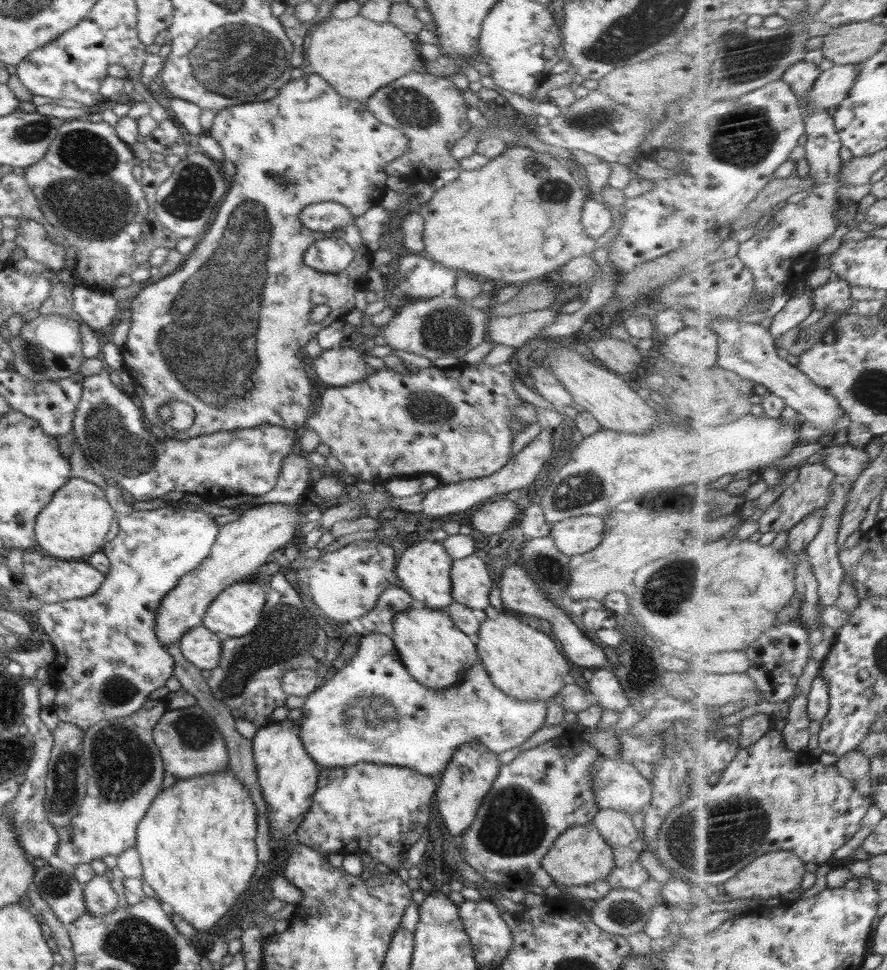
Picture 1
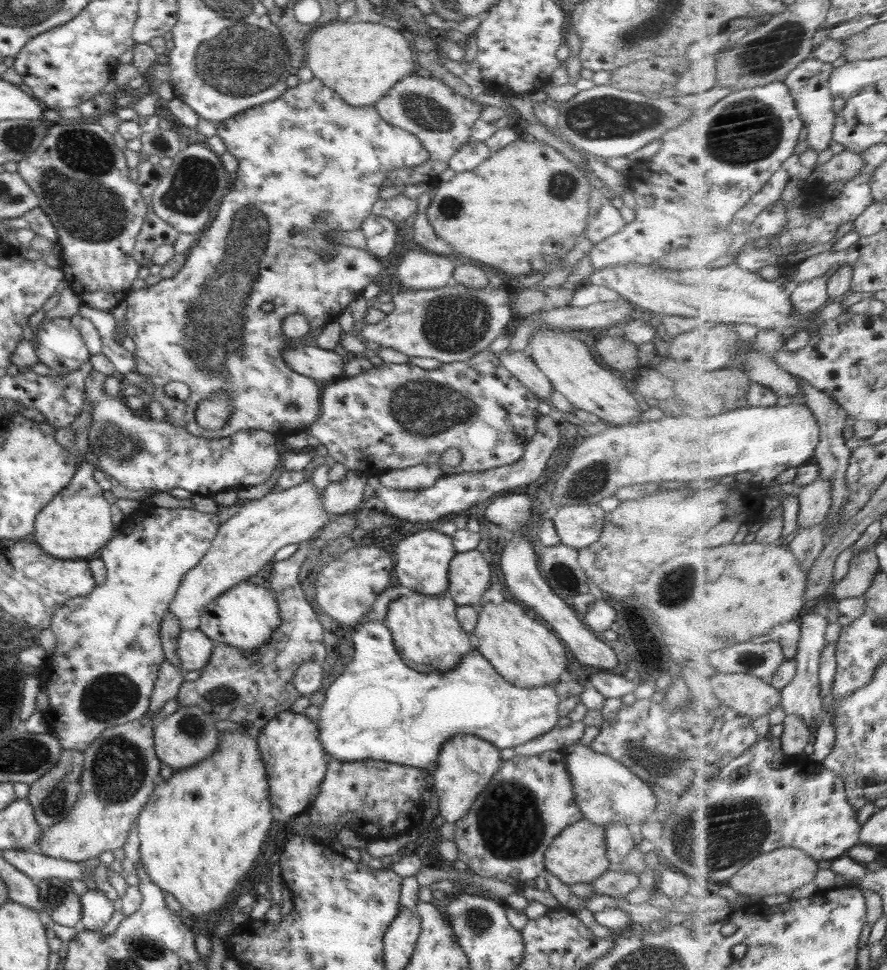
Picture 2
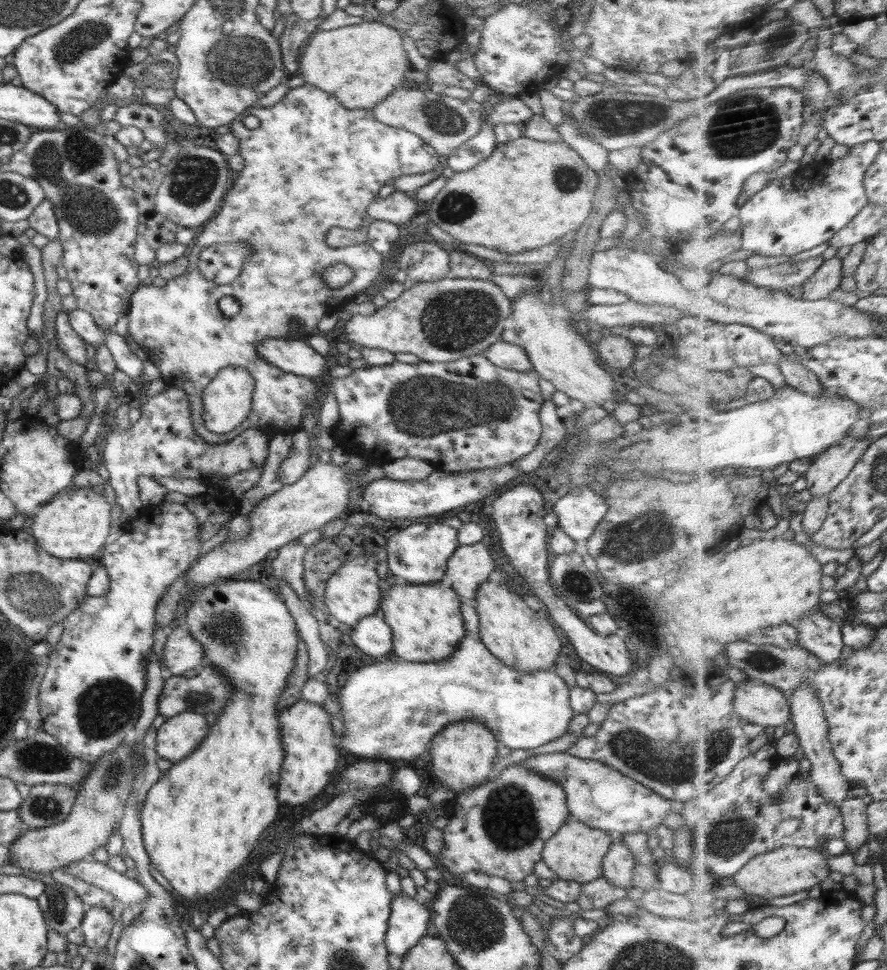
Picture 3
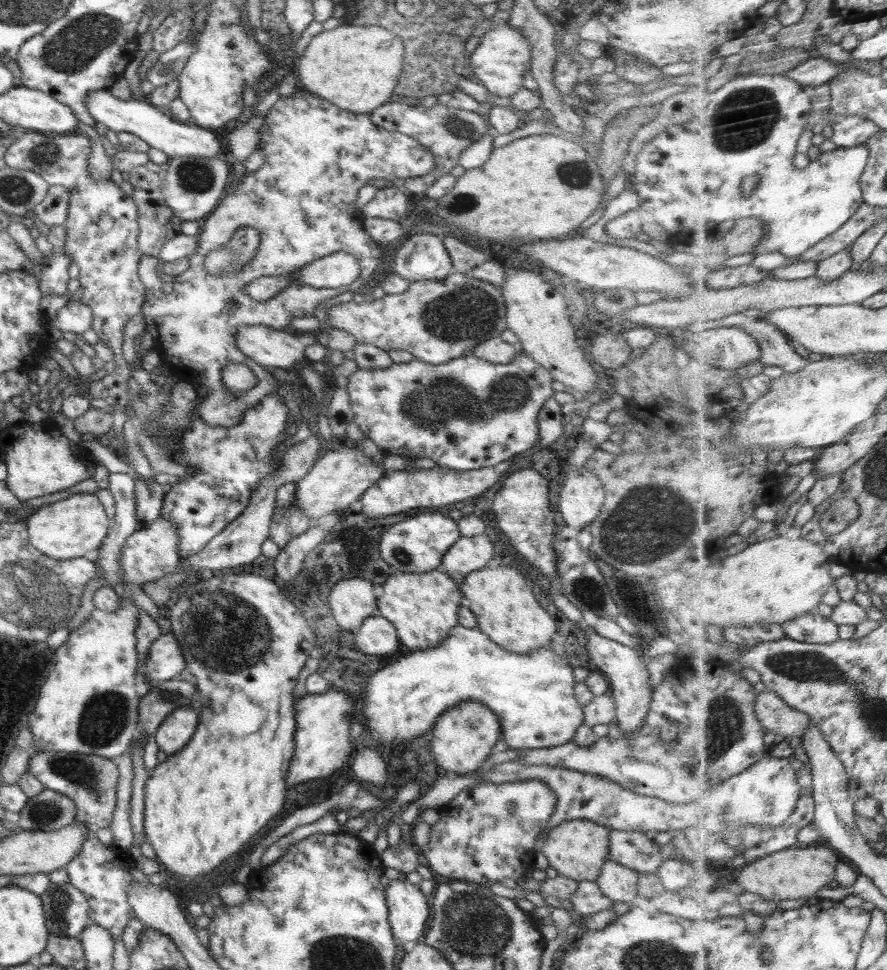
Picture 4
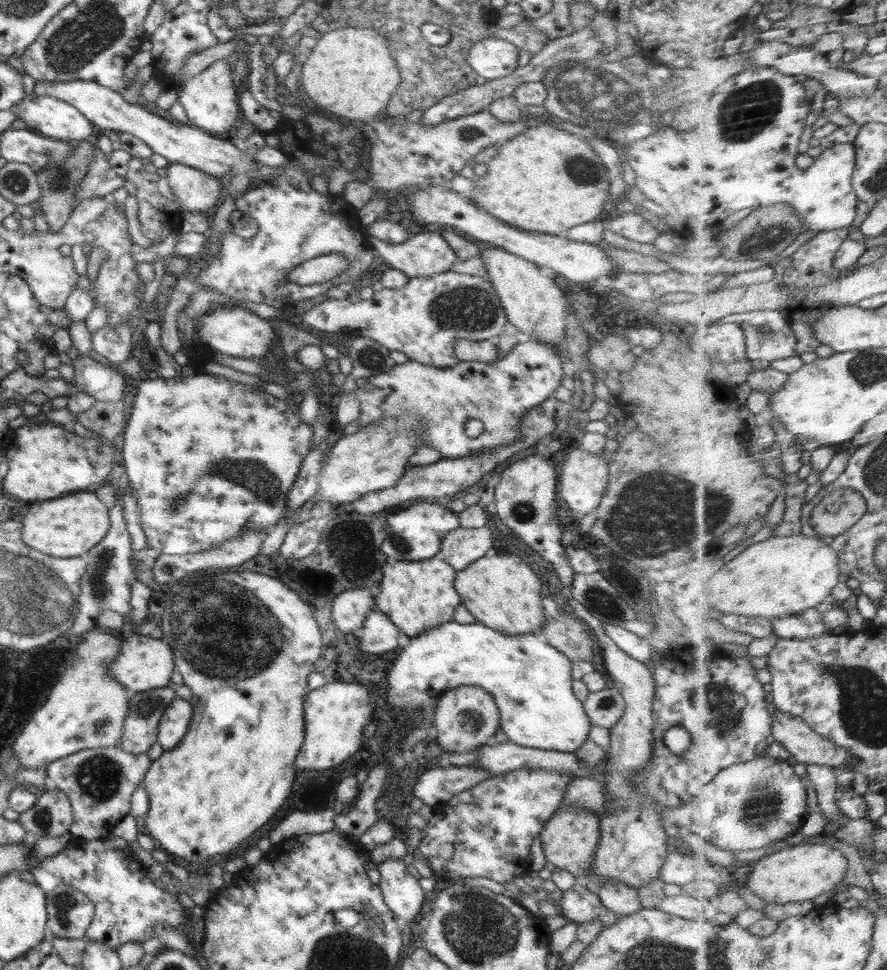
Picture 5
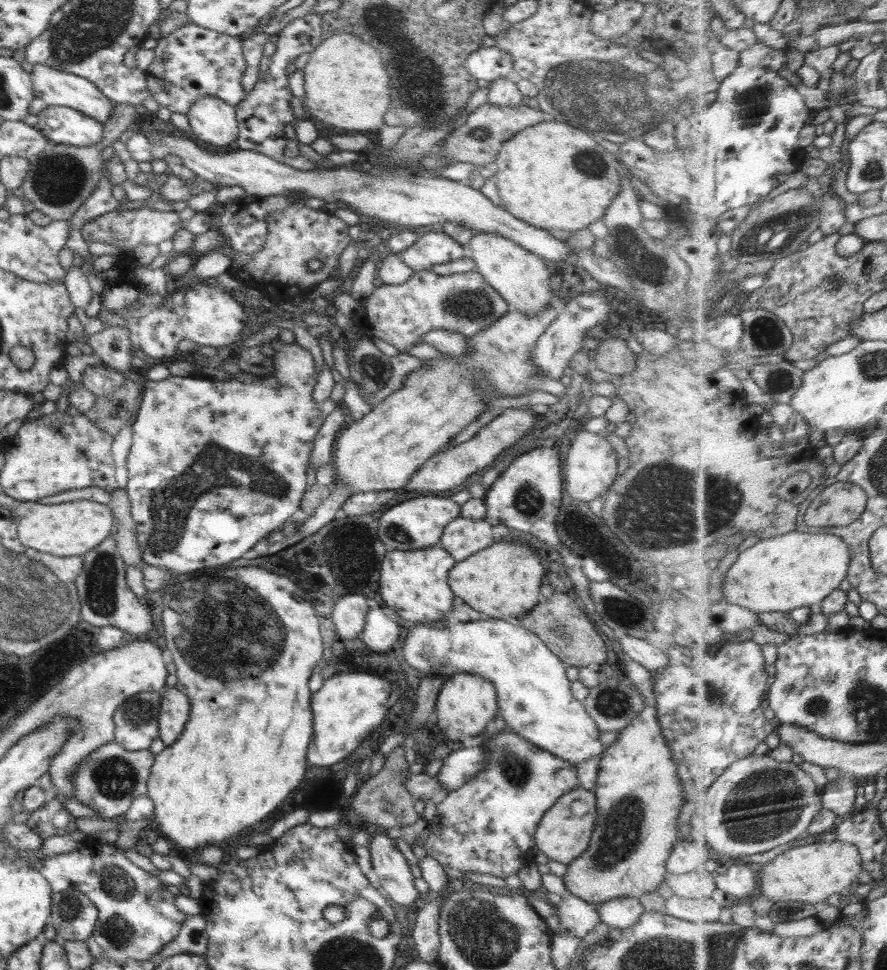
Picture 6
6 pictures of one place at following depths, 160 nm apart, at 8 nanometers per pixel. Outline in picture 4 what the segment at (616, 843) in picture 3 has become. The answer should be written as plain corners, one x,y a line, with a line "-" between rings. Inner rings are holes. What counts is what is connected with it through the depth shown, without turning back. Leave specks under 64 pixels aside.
606,860
601,874
594,882
602,894
610,900
631,905
637,896
638,880
639,874
633,869
620,865
618,862

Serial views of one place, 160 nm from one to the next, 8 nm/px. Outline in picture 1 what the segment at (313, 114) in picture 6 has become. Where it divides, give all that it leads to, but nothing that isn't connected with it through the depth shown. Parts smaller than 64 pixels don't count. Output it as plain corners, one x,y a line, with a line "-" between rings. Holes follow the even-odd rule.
360,15
348,19
336,19
331,16
330,20
315,23
307,37
305,57
306,63
312,66
314,73
330,82
330,86
340,96
362,103
369,100
379,88
416,70
421,62
418,44
410,40
403,30
392,22
372,22

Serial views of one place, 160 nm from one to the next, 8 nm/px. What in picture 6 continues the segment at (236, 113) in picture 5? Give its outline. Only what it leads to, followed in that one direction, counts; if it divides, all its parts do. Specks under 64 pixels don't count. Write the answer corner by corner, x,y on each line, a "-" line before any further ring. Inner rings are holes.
203,96
187,114
191,126
189,136
198,144
212,148
226,148
239,137
239,126
234,106
215,96

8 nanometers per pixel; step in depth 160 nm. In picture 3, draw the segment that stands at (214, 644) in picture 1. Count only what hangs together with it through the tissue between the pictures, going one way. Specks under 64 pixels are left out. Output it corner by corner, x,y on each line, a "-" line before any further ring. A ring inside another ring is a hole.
180,623
168,633
163,660
170,676
182,675
191,668
199,669
205,662
203,646

